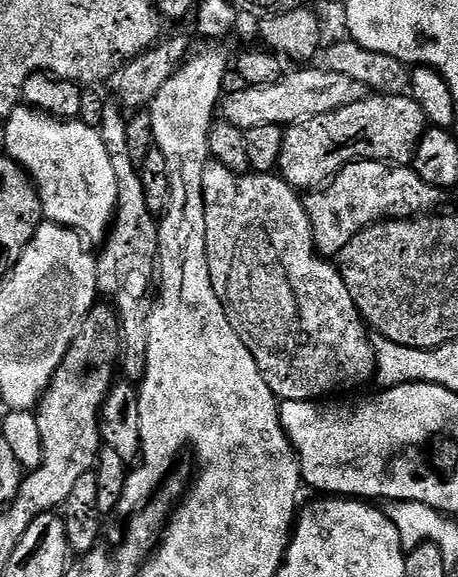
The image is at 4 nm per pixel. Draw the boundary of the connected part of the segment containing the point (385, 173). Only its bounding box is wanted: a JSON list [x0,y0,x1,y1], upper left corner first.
[304,159,442,257]

